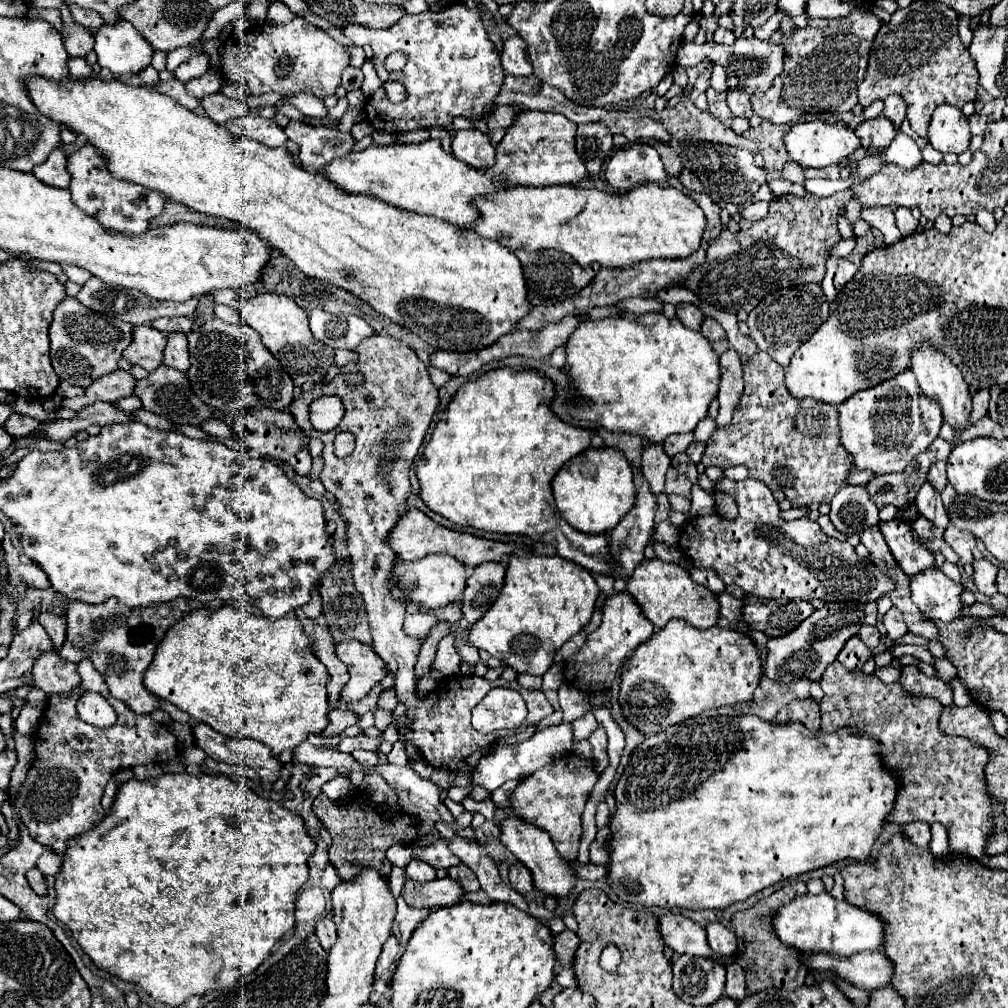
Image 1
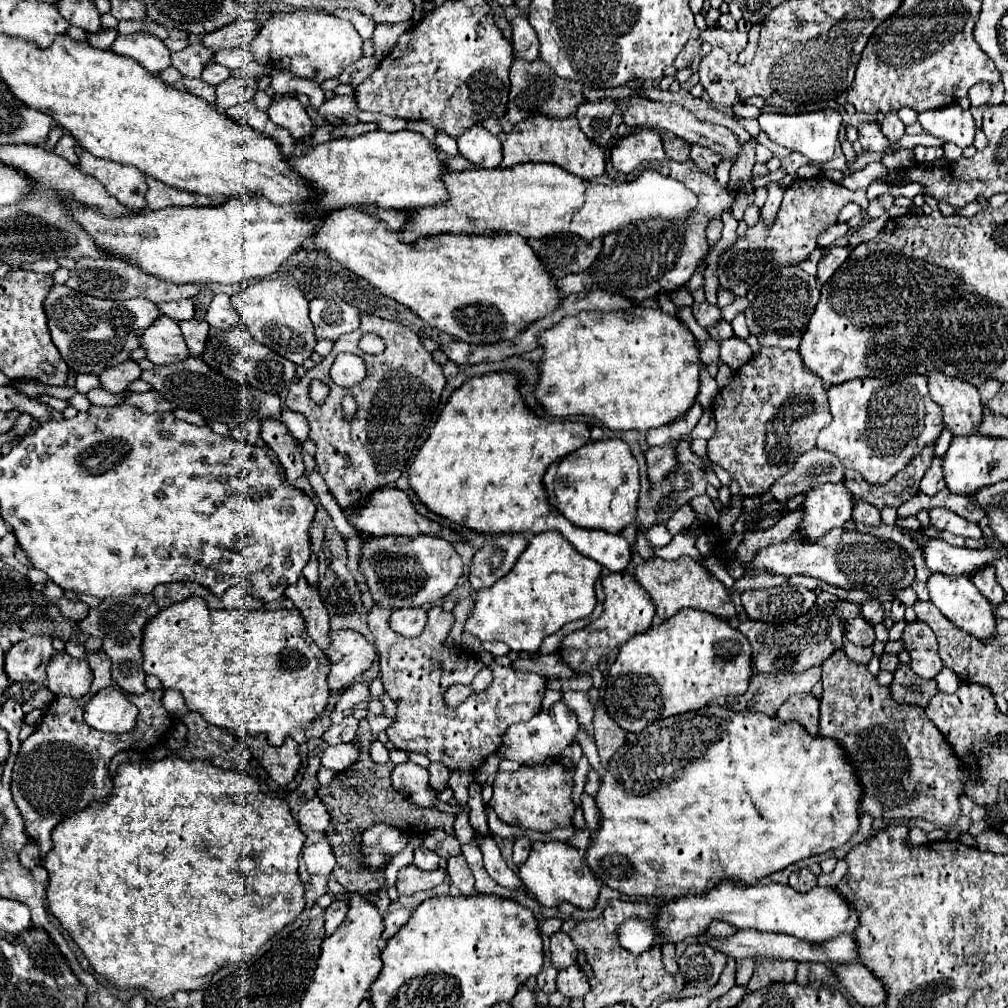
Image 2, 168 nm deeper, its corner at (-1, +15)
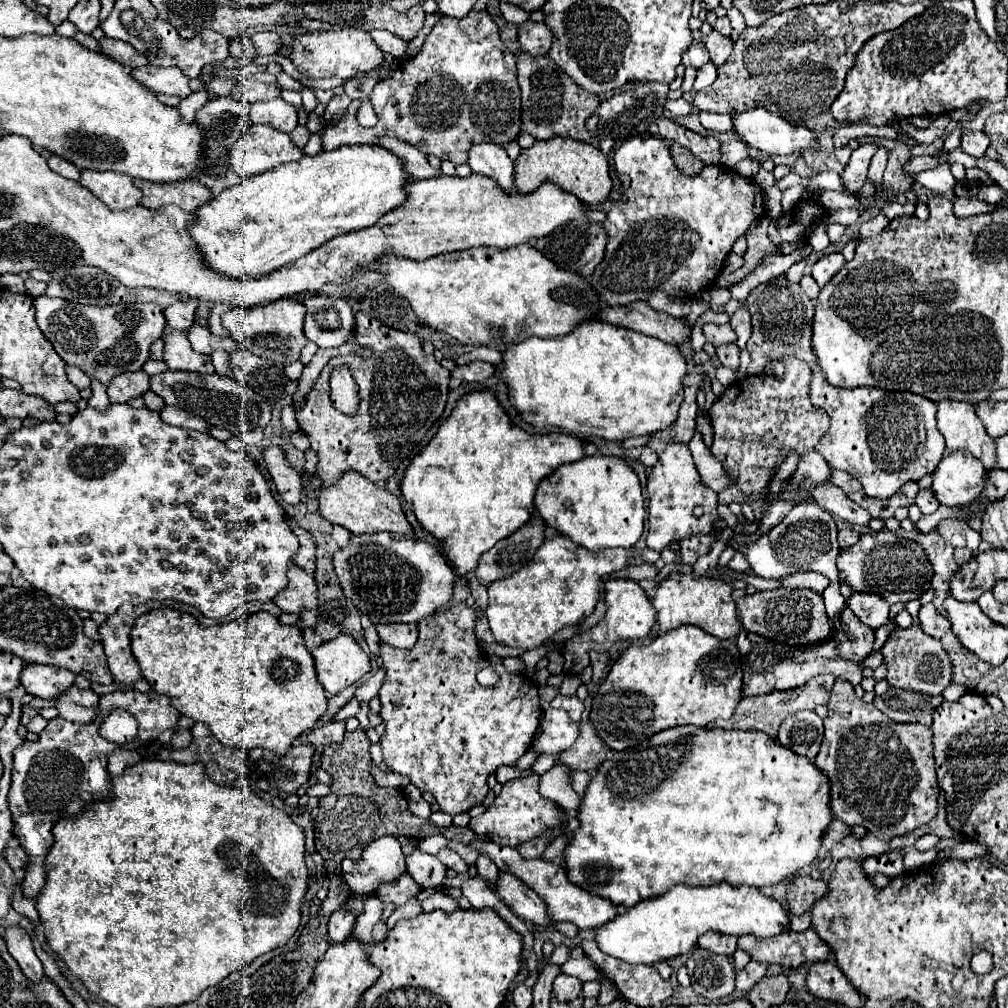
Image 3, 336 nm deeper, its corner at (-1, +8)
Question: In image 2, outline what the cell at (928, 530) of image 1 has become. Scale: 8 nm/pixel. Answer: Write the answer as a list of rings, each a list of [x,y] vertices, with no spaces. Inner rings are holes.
[[[931,509],[929,511],[929,519],[931,519],[931,525],[935,529],[941,529],[941,531],[951,531],[955,535],[961,535],[961,537],[973,537],[973,539],[979,539],[983,533],[981,533],[981,527],[977,523],[971,523],[963,517],[959,517],[957,513],[949,511],[949,509]]]

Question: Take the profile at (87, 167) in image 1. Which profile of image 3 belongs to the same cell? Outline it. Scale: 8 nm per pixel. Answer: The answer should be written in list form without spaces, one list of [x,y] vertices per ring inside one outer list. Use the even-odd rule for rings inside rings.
[[[83,170],[79,182],[113,210],[127,210],[141,202],[141,190],[133,186],[133,178],[127,174]]]

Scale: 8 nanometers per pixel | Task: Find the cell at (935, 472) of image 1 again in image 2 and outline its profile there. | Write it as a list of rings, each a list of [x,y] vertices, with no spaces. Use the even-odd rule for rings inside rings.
[[[935,457],[933,459],[929,471],[921,479],[921,485],[919,485],[921,493],[935,495],[937,491],[941,491],[945,487],[945,479],[943,479],[943,471],[941,471],[941,461],[943,461],[943,457]]]

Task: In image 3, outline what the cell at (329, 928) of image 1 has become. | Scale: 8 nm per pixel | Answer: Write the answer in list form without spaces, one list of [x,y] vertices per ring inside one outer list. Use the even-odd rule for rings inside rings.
[[[337,910],[329,918],[329,942],[345,942],[355,926],[355,914]]]

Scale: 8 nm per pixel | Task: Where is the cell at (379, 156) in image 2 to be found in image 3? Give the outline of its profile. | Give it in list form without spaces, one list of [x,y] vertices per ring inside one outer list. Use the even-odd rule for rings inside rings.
[[[341,146],[331,152],[323,150],[317,156],[303,156],[299,162],[283,164],[259,176],[245,178],[237,186],[225,188],[195,212],[197,220],[189,226],[189,232],[201,246],[205,262],[215,272],[231,278],[257,278],[283,264],[295,262],[337,234],[373,226],[385,212],[407,200],[403,192],[407,178],[399,158],[381,146]]]

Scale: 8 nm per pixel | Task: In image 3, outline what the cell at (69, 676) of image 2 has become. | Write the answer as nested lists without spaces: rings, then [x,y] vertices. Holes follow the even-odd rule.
[[[71,686],[57,698],[59,716],[75,724],[93,722],[99,714],[97,706],[99,706],[99,696],[93,690],[79,690],[77,686]]]

